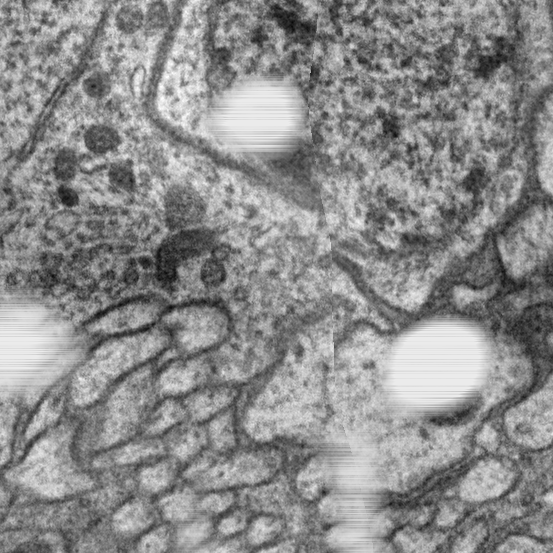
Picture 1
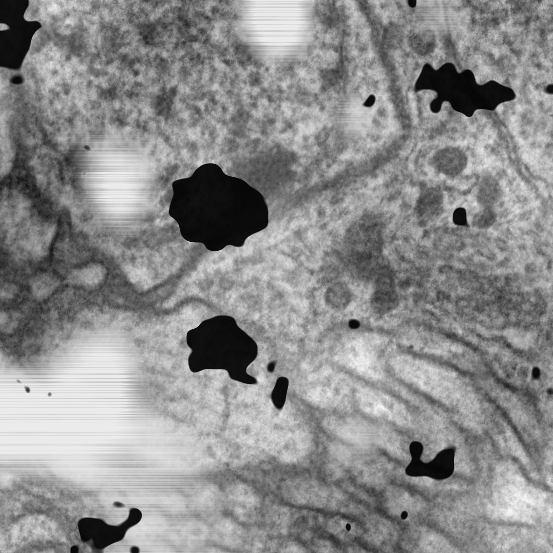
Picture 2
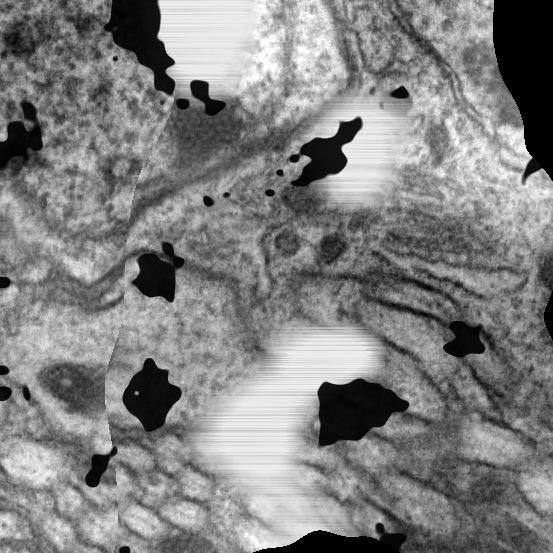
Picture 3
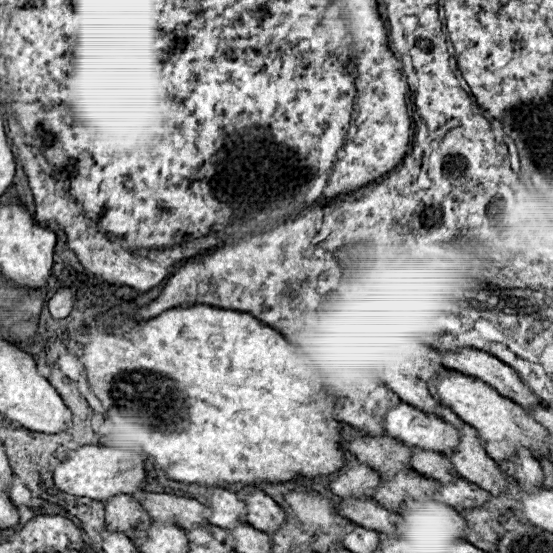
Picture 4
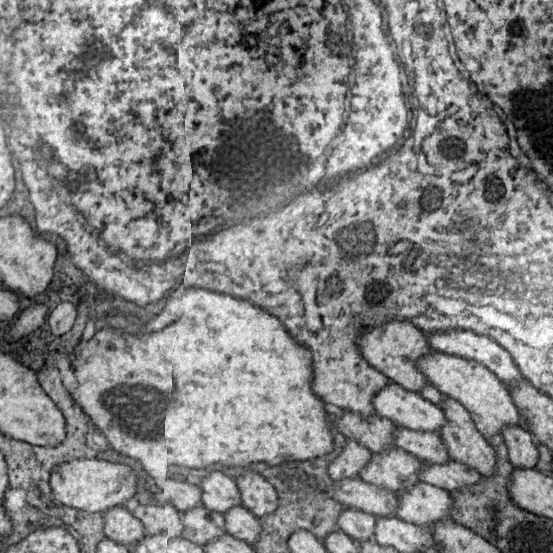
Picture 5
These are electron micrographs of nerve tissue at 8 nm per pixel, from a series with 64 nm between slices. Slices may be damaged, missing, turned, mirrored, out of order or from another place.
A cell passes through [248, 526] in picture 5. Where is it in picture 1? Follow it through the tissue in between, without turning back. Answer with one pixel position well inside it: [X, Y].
[333, 506]

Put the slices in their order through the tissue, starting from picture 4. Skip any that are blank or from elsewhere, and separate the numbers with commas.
4, 5, 3, 2, 1

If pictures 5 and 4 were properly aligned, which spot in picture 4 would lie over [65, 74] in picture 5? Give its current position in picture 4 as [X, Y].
[64, 60]

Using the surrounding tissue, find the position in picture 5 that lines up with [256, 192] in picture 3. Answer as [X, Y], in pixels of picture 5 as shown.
[307, 231]

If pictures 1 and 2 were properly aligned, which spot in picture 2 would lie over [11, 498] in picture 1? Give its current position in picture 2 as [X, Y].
[539, 520]

